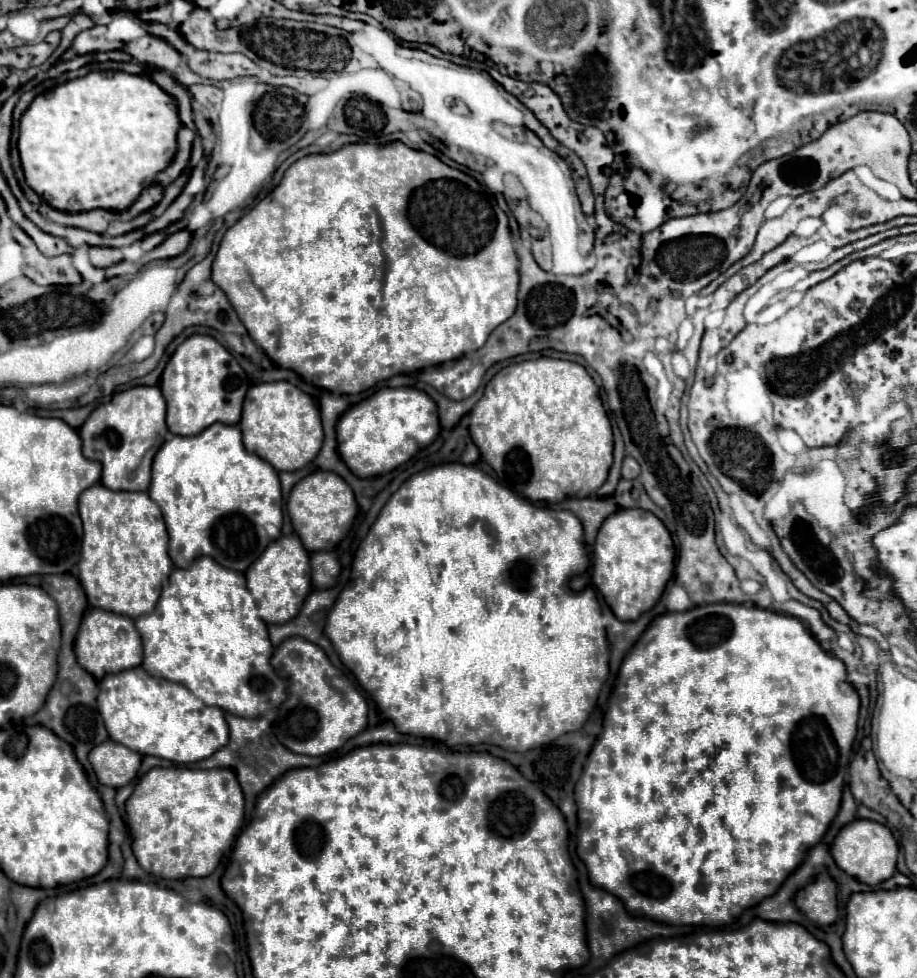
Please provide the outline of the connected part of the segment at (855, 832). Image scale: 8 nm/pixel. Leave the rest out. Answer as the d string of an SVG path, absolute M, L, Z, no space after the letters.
M854 819L852 823L844 825L840 833L836 835L832 847L832 857L836 865L846 871L850 877L856 877L858 881L866 885L878 885L880 881L886 881L896 871L896 857L898 857L898 843L894 841L894 835L888 827L868 821L868 819Z

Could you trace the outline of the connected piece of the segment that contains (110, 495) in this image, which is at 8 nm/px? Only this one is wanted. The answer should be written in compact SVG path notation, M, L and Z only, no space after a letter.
M102 483L88 487L78 499L84 523L78 577L92 607L136 619L154 611L162 583L172 573L168 533L160 507L144 491L110 491Z

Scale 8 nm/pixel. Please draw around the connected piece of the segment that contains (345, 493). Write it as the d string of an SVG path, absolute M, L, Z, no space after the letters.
M314 471L292 487L286 509L304 549L314 553L314 551L332 551L342 541L348 527L352 525L358 505L354 501L352 489L346 485L342 477L330 471Z

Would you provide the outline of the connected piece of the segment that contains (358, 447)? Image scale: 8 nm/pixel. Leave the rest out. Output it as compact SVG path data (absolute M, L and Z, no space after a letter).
M384 387L350 407L336 425L338 453L360 479L376 477L404 465L416 451L428 447L440 431L436 403L414 387Z

